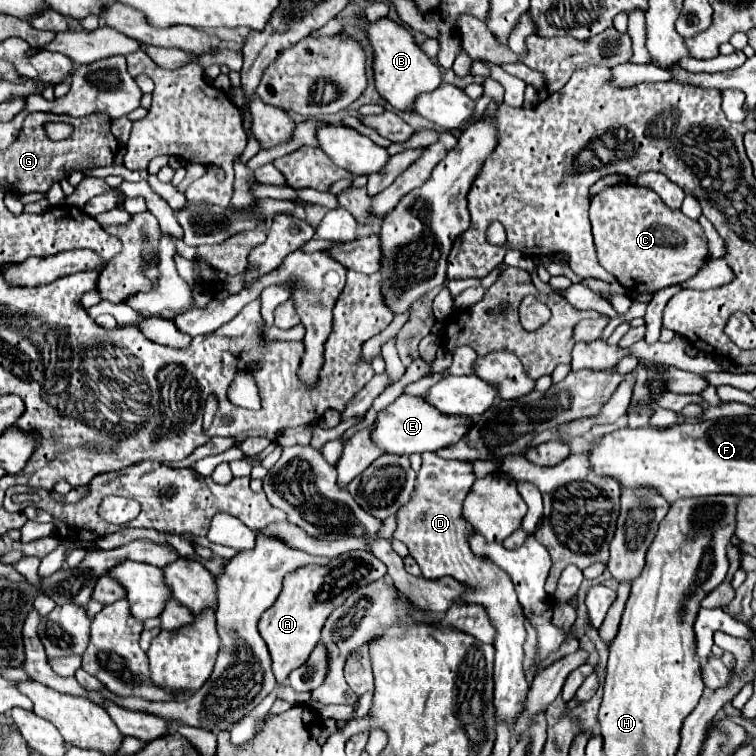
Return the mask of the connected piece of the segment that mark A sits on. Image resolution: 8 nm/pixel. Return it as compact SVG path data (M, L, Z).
M351 551L331 559L331 563L327 565L303 565L293 573L285 575L281 595L259 619L259 633L269 647L273 659L273 673L279 685L285 683L287 675L293 669L307 661L309 653L319 643L325 617L329 617L329 613L337 609L337 605L343 605L345 597L349 597L349 593L353 593L357 585L365 585L365 573L383 567L383 563L379 561L375 567L373 559L377 557L369 551Z

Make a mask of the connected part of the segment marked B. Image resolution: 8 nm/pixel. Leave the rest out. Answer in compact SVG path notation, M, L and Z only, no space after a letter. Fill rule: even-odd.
M363 13L357 19L359 29L367 35L371 49L373 49L373 79L375 79L375 89L377 93L391 103L395 109L413 109L413 101L419 93L425 91L433 91L437 85L441 85L441 71L439 65L433 63L419 47L419 43L415 41L413 33L389 19L389 17L381 17L377 21L369 21Z

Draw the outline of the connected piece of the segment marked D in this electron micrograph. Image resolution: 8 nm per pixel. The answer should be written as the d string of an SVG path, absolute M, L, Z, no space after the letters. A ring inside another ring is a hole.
M423 453L421 457L423 457L423 465L417 473L415 495L407 505L399 509L397 529L393 537L407 545L409 553L419 563L425 579L439 579L445 575L455 577L457 581L465 583L471 589L463 601L479 603L487 609L489 619L497 629L497 639L493 643L495 645L495 673L493 673L495 721L497 725L507 723L507 727L513 727L517 715L521 713L529 689L523 673L523 659L525 659L523 643L527 639L525 615L521 611L509 575L501 571L495 563L475 557L465 539L465 535L473 531L471 525L461 515L461 505L465 501L465 495L469 493L475 481L471 465L465 461L441 459L437 457L437 453Z

